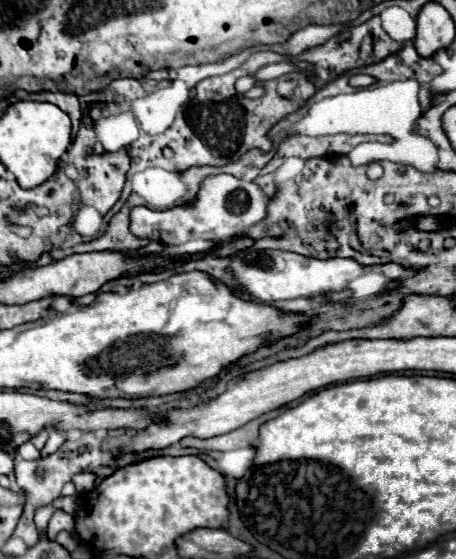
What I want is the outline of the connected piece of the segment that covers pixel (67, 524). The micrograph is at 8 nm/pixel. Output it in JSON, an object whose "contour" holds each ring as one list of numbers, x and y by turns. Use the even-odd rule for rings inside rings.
{"contour":[[58,510,52,518,50,518,50,524,47,527,47,536,51,541,54,541,56,534,62,532,62,530,68,530,72,532,74,530,74,518,62,510]]}

